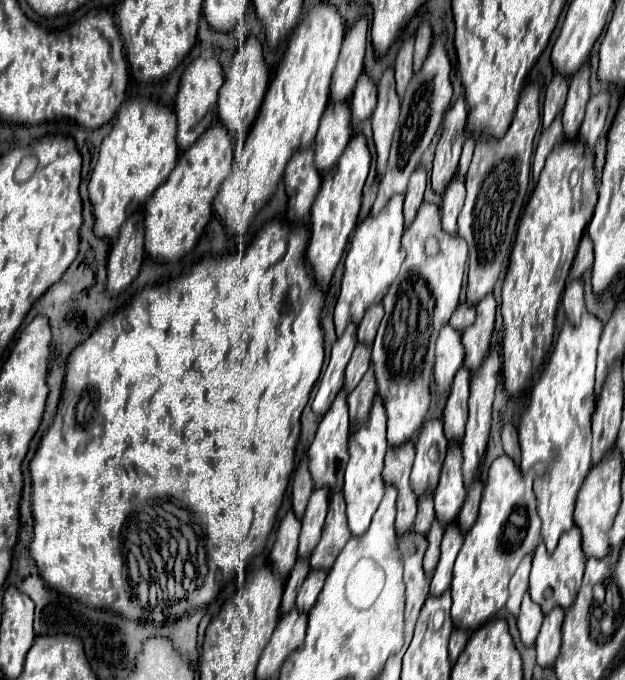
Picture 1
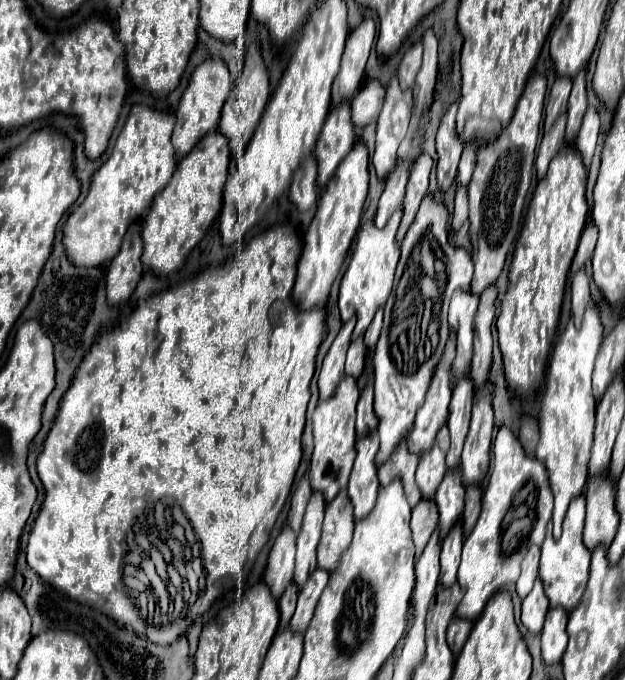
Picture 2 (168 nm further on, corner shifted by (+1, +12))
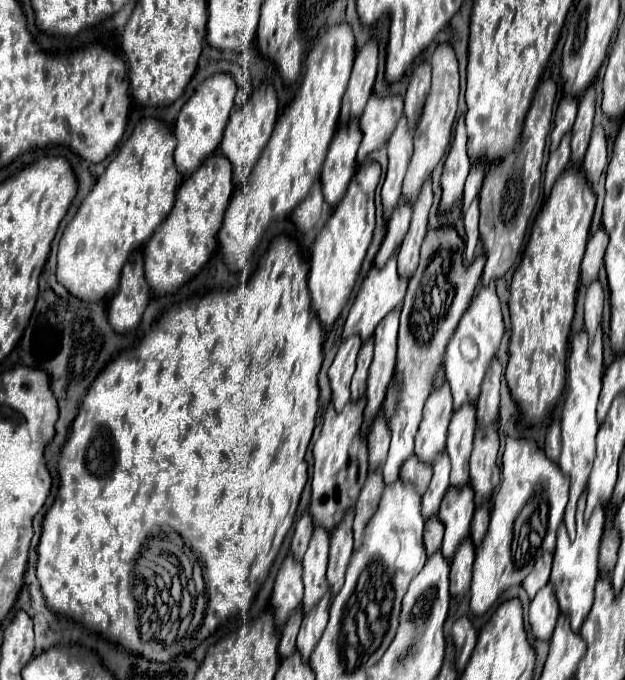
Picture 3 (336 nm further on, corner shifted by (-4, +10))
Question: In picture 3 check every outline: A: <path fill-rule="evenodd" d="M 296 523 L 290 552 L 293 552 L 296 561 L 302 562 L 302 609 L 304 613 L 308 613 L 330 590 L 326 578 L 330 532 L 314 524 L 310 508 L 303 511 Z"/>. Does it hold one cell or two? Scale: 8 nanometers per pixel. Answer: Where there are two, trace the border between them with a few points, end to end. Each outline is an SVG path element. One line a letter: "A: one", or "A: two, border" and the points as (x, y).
A: two, border (315, 525), (312, 528), (302, 561)

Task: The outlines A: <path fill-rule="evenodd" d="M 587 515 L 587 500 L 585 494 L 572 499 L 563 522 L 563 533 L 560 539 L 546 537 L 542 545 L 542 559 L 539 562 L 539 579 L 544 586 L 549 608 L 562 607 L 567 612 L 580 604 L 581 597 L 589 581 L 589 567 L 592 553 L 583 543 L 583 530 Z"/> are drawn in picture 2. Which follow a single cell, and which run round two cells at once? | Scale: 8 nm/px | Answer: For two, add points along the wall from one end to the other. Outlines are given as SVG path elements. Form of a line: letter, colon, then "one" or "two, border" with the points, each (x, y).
A: one

